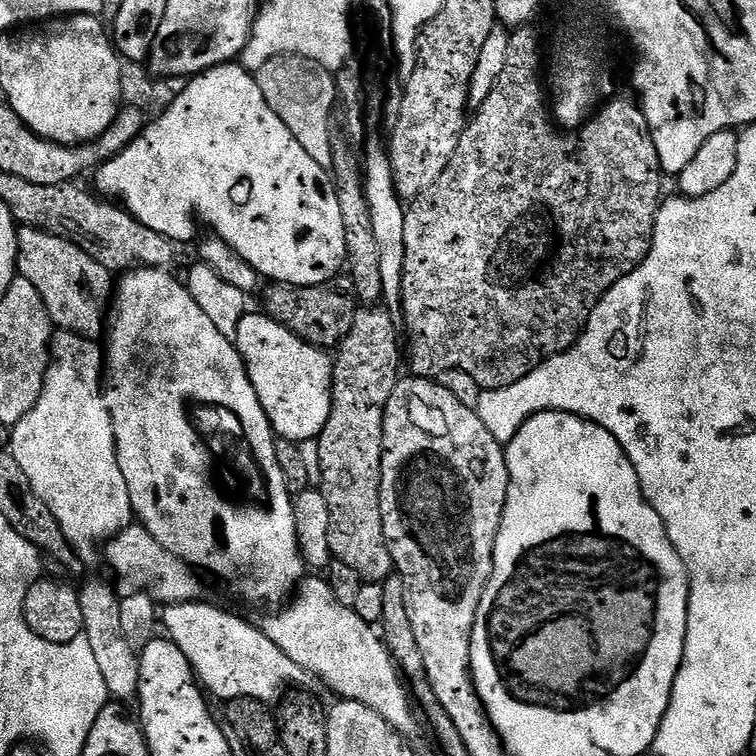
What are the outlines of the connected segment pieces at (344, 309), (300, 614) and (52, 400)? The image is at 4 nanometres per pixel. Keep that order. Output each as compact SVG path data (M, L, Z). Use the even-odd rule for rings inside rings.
M333 278L325 284L302 286L296 284L269 283L263 289L263 311L272 320L278 321L307 344L325 350L335 349L352 333L354 318L358 311L356 293L352 291L352 281L348 278Z
M308 574L295 585L296 597L285 606L281 612L265 618L262 629L267 638L292 658L294 662L304 667L317 681L329 684L337 693L337 697L346 700L357 700L362 706L370 706L374 714L382 714L394 731L405 738L412 738L416 732L416 720L412 717L413 705L410 701L401 673L396 667L396 661L388 650L388 645L378 635L377 629L368 625L362 618L356 616L352 606L342 603L336 597L333 585L323 580L323 575Z
M57 331L53 335L42 394L34 410L12 428L10 451L18 466L22 466L22 474L26 474L30 486L34 486L34 494L38 494L38 498L50 506L50 514L58 518L62 534L73 548L83 550L99 540L107 542L133 523L130 490L126 490L126 478L122 478L118 466L116 435L104 401L102 348L97 341L73 332Z

